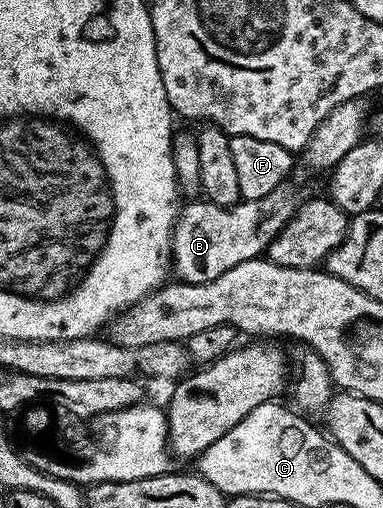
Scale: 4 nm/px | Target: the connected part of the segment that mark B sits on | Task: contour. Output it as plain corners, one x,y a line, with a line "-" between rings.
283,184
271,195
267,195
258,201
240,200
233,206
216,206
206,199
193,201
189,206
182,208
177,214
177,223
173,227
173,255
171,269
178,273
181,281
192,285
199,283
211,283
211,279
219,279
223,271
231,271
239,263
249,261
252,257
262,256
269,248
269,242
279,231
293,218
293,212
299,204
299,196
290,184

